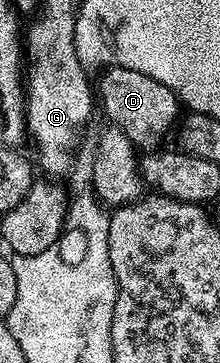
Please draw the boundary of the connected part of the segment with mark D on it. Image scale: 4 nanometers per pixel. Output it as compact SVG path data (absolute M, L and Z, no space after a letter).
M107 66L99 84L97 80L97 100L101 108L103 104L104 114L111 119L108 121L120 128L139 150L158 149L163 135L176 127L181 116L179 99L169 86L161 86L161 82L149 78L149 74L141 74L132 68Z

